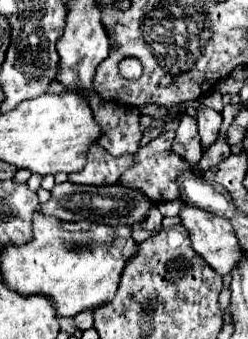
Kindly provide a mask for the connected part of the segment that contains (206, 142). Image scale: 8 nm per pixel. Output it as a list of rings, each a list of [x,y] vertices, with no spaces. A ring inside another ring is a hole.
[[[197,101],[195,107],[197,107],[197,125],[199,125],[201,143],[203,143],[203,147],[209,147],[219,137],[219,127],[221,127],[223,117],[221,117],[221,113],[201,105],[201,101]]]

